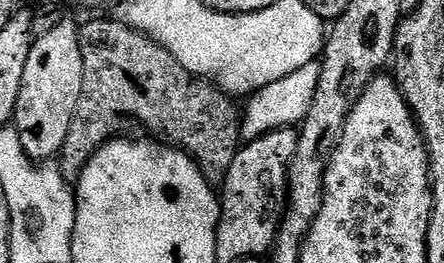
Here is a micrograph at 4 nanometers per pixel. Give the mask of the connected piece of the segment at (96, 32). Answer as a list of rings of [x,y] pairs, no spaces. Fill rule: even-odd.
[[[116,18],[110,20],[90,20],[84,23],[78,29],[78,37],[80,38],[80,54],[84,58],[84,90],[80,94],[80,102],[78,103],[78,112],[74,115],[72,126],[68,130],[68,138],[64,142],[60,153],[60,171],[67,178],[77,178],[82,175],[82,169],[86,163],[98,153],[99,148],[104,144],[110,143],[111,140],[121,137],[123,134],[134,134],[137,128],[143,128],[143,133],[149,134],[154,138],[164,138],[165,143],[171,148],[181,148],[187,152],[191,158],[195,160],[199,168],[202,169],[206,179],[211,185],[221,186],[226,181],[228,174],[228,166],[232,166],[232,158],[236,158],[240,145],[243,143],[242,138],[242,112],[240,111],[233,99],[227,96],[221,88],[213,83],[207,82],[205,79],[190,75],[184,70],[184,66],[180,66],[180,62],[176,62],[176,58],[172,58],[172,54],[168,54],[168,50],[164,50],[164,46],[160,46],[155,40],[145,36],[142,32],[137,32],[135,28],[130,28],[126,24],[121,24]]]

